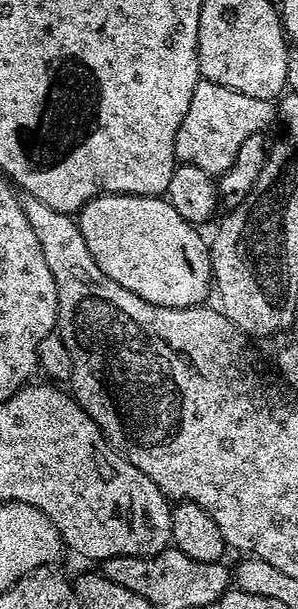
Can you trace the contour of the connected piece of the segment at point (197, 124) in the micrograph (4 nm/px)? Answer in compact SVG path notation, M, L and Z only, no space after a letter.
M199 80L192 92L192 104L188 104L188 112L184 112L184 120L180 120L180 128L176 132L174 157L179 163L195 166L212 176L221 176L232 168L233 162L244 142L253 134L261 135L270 121L275 121L276 110L269 101L256 96L244 96L244 92L236 92L232 88L224 88L224 84Z

